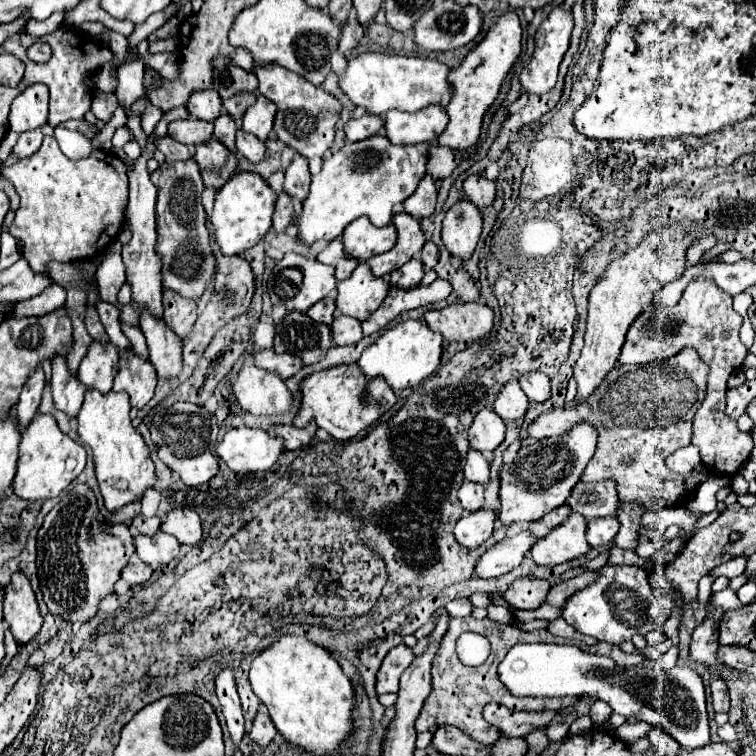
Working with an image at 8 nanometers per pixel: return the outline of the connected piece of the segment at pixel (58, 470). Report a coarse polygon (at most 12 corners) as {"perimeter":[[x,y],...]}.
{"perimeter":[[37,414],[21,434],[13,492],[57,498],[85,448]]}

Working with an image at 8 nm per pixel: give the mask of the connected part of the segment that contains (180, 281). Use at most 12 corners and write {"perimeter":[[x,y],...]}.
{"perimeter":[[195,160],[161,164],[165,290],[201,298],[217,260]]}

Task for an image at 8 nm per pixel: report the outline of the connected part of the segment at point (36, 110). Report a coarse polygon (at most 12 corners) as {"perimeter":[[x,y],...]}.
{"perimeter":[[27,86],[11,104],[11,130],[47,124],[49,88]]}

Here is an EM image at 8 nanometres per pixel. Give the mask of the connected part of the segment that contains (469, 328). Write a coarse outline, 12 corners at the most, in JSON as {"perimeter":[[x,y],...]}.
{"perimeter":[[483,302],[429,310],[429,328],[447,342],[491,334],[495,312]]}

